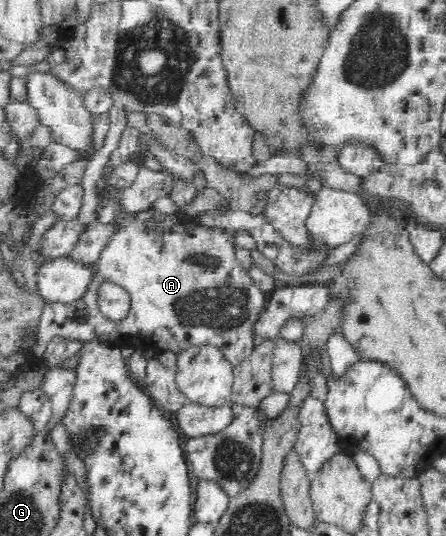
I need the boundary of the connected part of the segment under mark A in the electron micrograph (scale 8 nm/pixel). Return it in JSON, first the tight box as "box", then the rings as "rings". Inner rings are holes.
{"box":[29,207,269,367],"rings":[[[152,207],[140,213],[124,212],[113,220],[119,223],[120,231],[110,239],[110,243],[102,251],[96,279],[90,282],[86,295],[76,303],[46,303],[37,325],[34,345],[30,349],[29,357],[37,362],[41,361],[46,345],[58,335],[74,346],[82,342],[103,342],[119,349],[124,347],[145,349],[155,352],[156,355],[166,350],[178,354],[192,346],[212,345],[222,351],[233,367],[239,366],[249,358],[257,344],[254,323],[264,314],[269,296],[252,282],[249,273],[246,273],[235,257],[234,234],[201,227],[186,215],[167,216],[156,212]],[[193,254],[206,254],[218,258],[218,262],[222,265],[216,271],[201,269],[190,260]],[[110,282],[123,287],[131,300],[128,316],[117,322],[104,317],[98,306],[99,287]]]}

